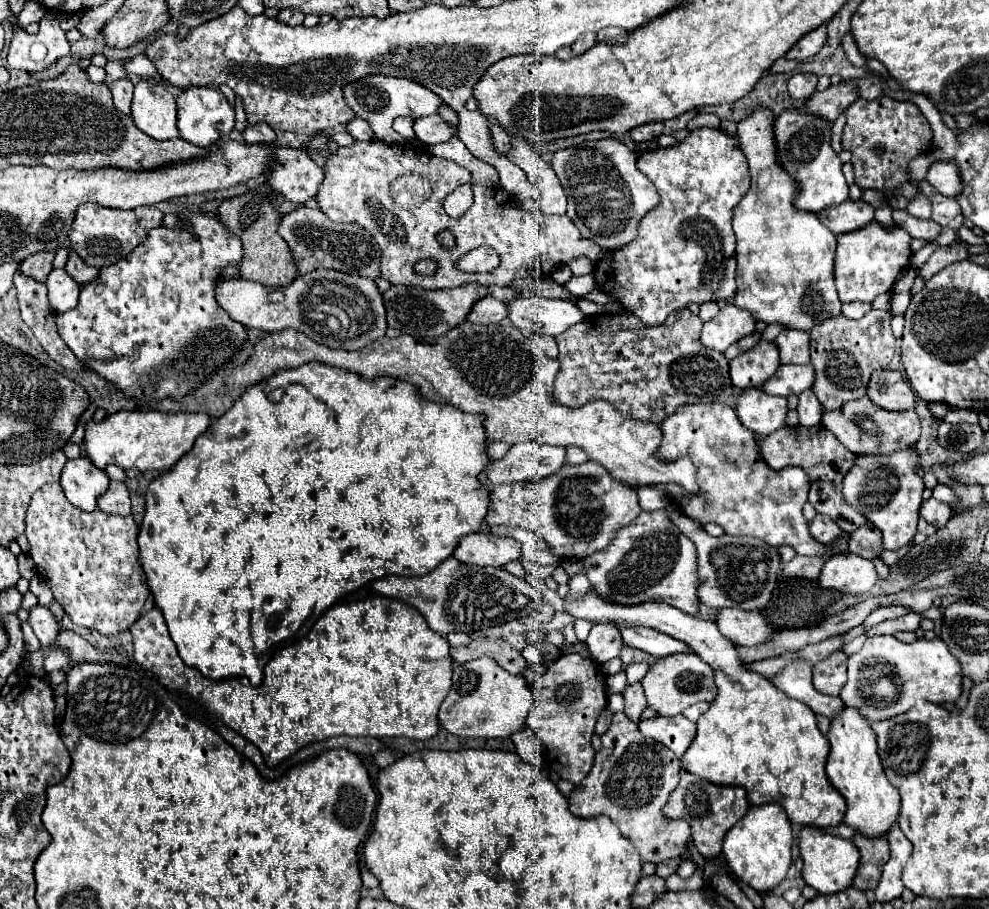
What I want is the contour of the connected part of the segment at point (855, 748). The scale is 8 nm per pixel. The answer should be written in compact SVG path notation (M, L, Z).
M845 707L835 719L831 719L831 731L827 739L831 743L831 751L827 757L827 777L847 801L843 823L853 827L857 833L865 833L867 837L883 837L891 829L891 825L897 823L901 799L897 789L889 785L889 779L883 773L873 729L857 709Z

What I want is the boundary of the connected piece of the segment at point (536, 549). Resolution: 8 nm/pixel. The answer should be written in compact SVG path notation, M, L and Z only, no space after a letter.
M488 525L490 532L499 537L513 537L523 547L523 559L539 563L539 565L559 565L559 559L549 551L543 539L539 539L533 531L521 527L505 528L502 526Z

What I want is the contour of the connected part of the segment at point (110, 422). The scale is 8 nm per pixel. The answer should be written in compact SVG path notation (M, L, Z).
M117 411L101 423L89 423L85 431L85 455L99 467L115 463L123 469L171 469L195 443L195 437L205 433L211 423L207 413L161 413L161 411Z

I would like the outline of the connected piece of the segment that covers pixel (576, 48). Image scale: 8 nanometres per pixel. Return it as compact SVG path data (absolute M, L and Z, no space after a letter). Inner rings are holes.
M585 33L585 35L581 35L581 37L571 45L571 49L573 49L575 55L581 55L581 53L585 53L587 49L591 49L595 43L597 43L597 35L595 35L595 33Z

